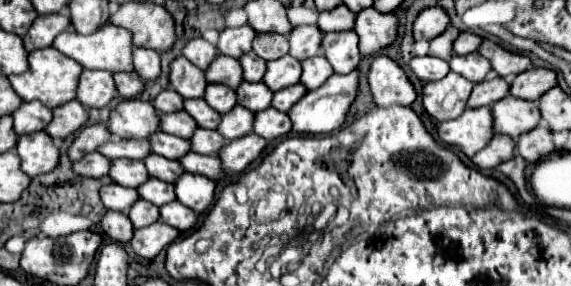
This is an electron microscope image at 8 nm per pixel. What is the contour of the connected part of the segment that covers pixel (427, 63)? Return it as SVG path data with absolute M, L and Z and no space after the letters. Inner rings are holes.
M432 56L412 58L412 60L410 60L410 68L412 68L412 72L414 72L420 80L424 80L424 82L440 80L440 78L444 78L444 76L450 72L448 62L444 62L444 60L440 60L440 58L432 58Z

